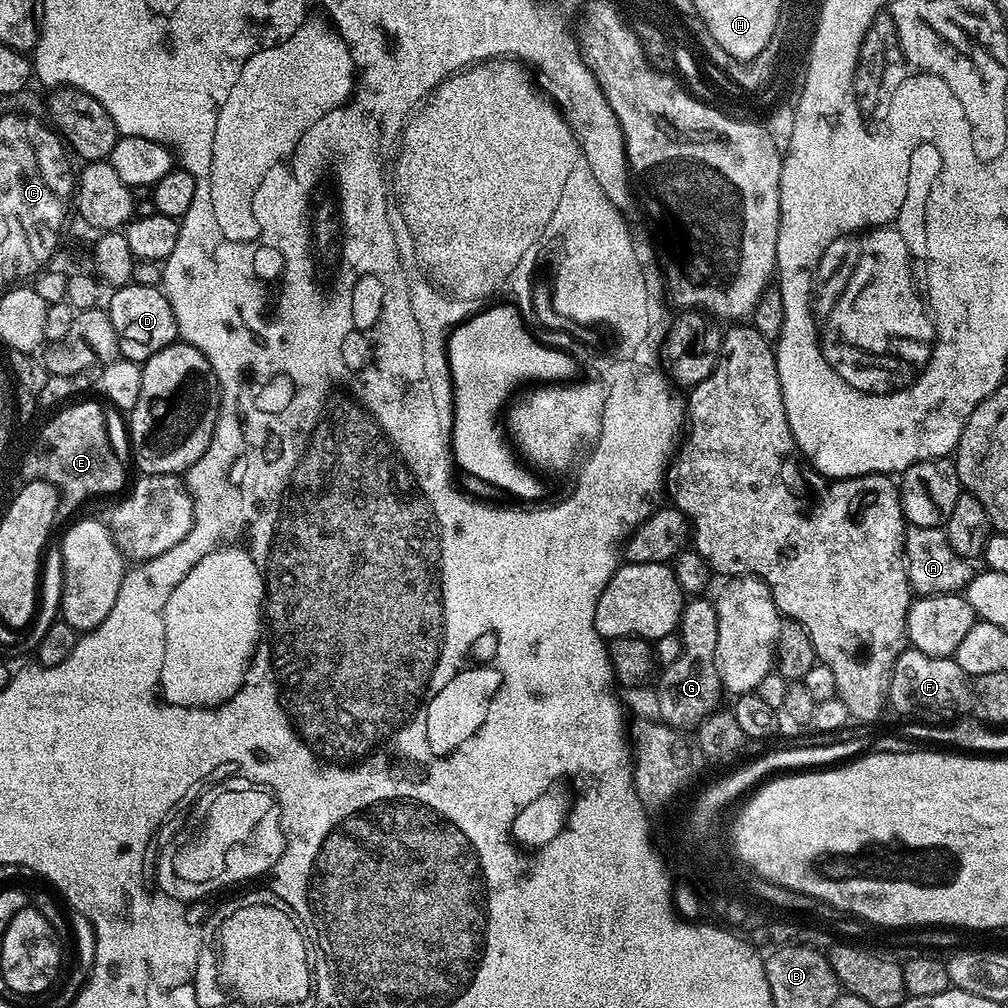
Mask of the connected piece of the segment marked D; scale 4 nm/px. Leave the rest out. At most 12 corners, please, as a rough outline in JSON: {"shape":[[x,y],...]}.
{"shape":[[117,287],[106,311],[119,355],[143,362],[177,343],[159,287]]}

